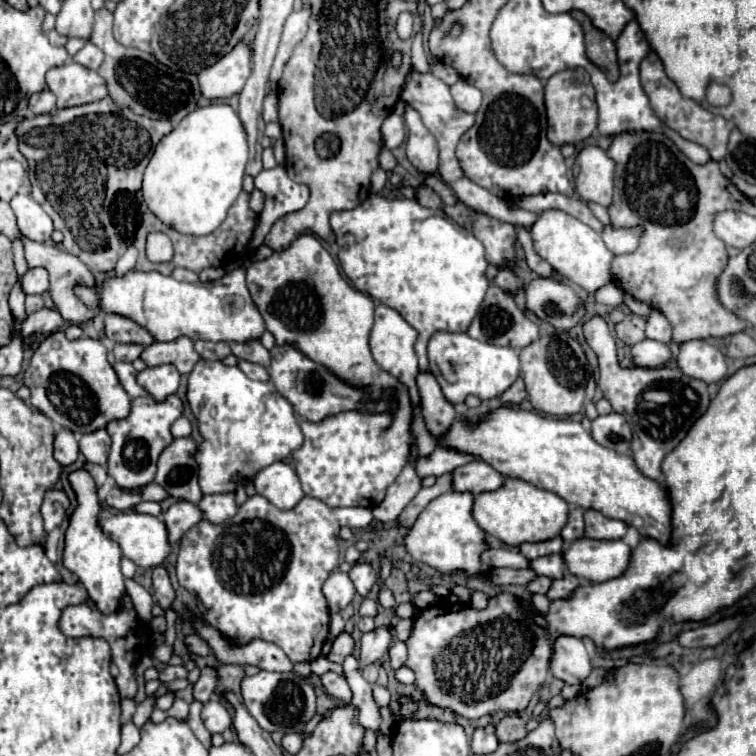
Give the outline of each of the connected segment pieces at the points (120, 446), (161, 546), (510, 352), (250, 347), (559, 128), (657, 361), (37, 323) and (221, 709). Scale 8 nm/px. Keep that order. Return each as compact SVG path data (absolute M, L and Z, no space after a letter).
M172 395L164 401L156 401L154 397L138 397L132 399L132 411L126 419L112 421L106 431L112 437L112 447L108 455L108 475L118 483L118 487L132 491L142 489L144 485L154 481L156 463L160 453L174 441L170 427L184 413L184 403Z
M120 511L110 519L102 519L100 525L102 525L102 531L110 539L114 539L120 545L122 553L128 559L132 559L138 567L144 569L156 567L172 553L172 545L168 541L168 529L166 529L166 523L164 523L162 517L140 515L140 513L134 513L134 511Z
M436 333L428 343L428 359L432 367L442 375L442 381L438 383L444 397L452 405L464 403L468 395L476 395L482 401L500 397L520 377L520 361L516 349L488 345L472 339L466 333Z
M260 341L230 343L230 347L232 347L232 353L238 359L244 359L244 361L250 361L250 363L258 363L258 365L264 365L264 367L270 365L270 353L262 347Z
M582 67L560 71L546 81L544 103L546 103L546 115L548 115L548 139L554 145L562 147L566 143L580 143L592 135L592 131L596 129L596 123L598 123L598 111L596 111L596 107L586 109L580 103L580 99L584 95L590 97L592 91L594 91L594 87L590 83L590 75Z
M644 339L632 345L632 357L640 367L662 367L672 359L672 349L666 343Z
M40 309L32 315L28 315L26 321L16 321L16 331L26 339L28 335L36 333L38 337L50 335L54 329L60 329L64 325L64 319L60 317L58 309Z
M210 699L202 707L202 721L210 733L222 733L232 725L232 715L222 701Z

